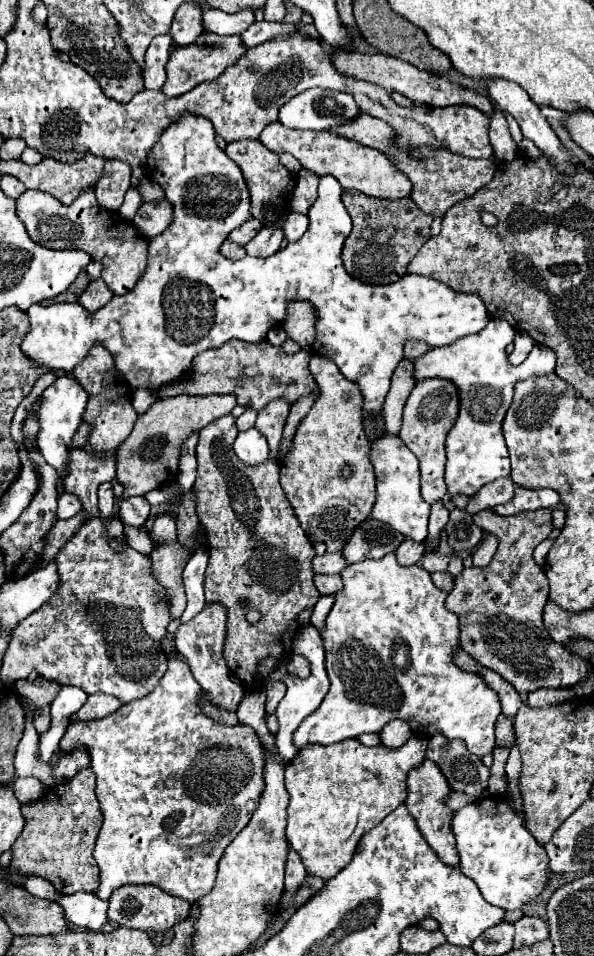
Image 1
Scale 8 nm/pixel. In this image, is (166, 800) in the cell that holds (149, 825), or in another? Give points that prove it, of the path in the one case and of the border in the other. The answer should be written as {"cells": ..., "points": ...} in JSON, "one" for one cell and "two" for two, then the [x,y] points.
{"cells":"one","points":[[160,813]]}

